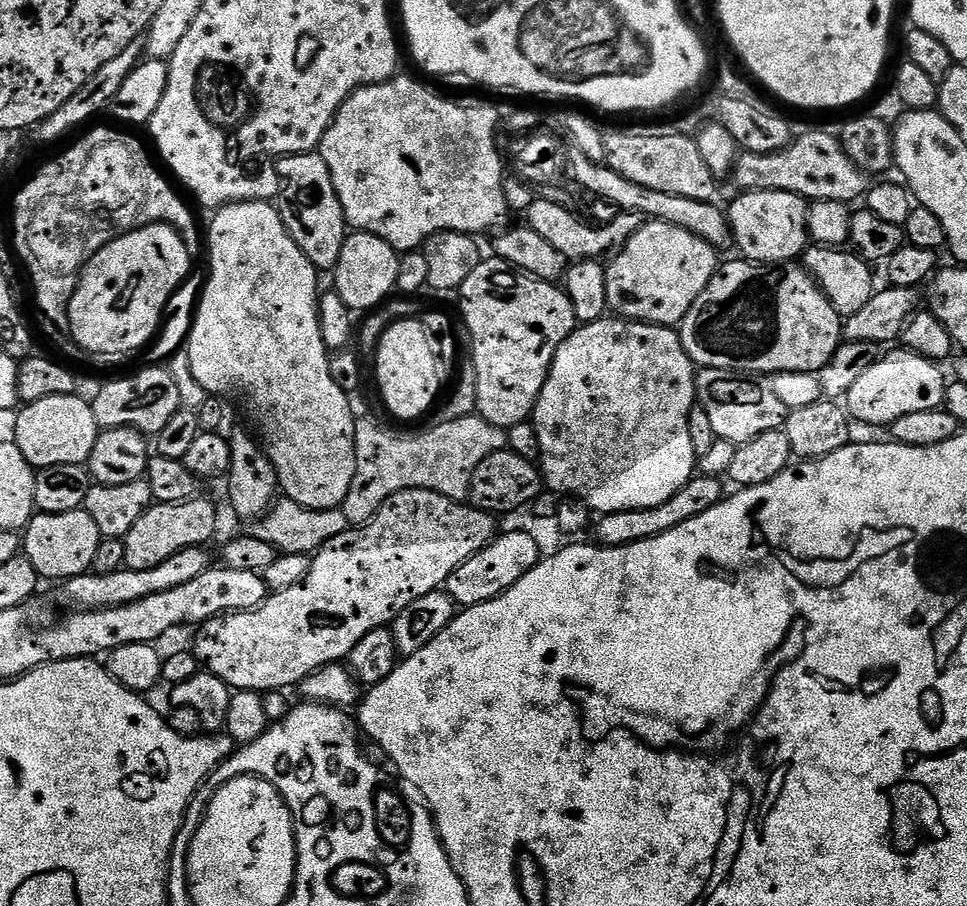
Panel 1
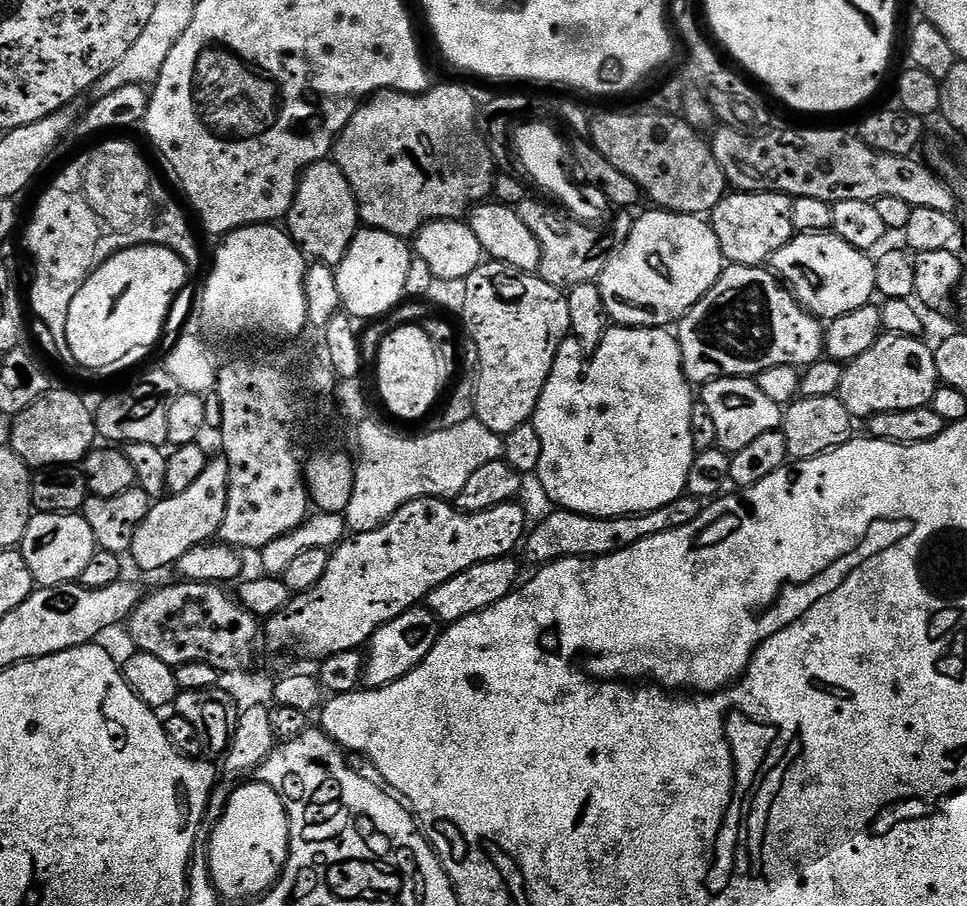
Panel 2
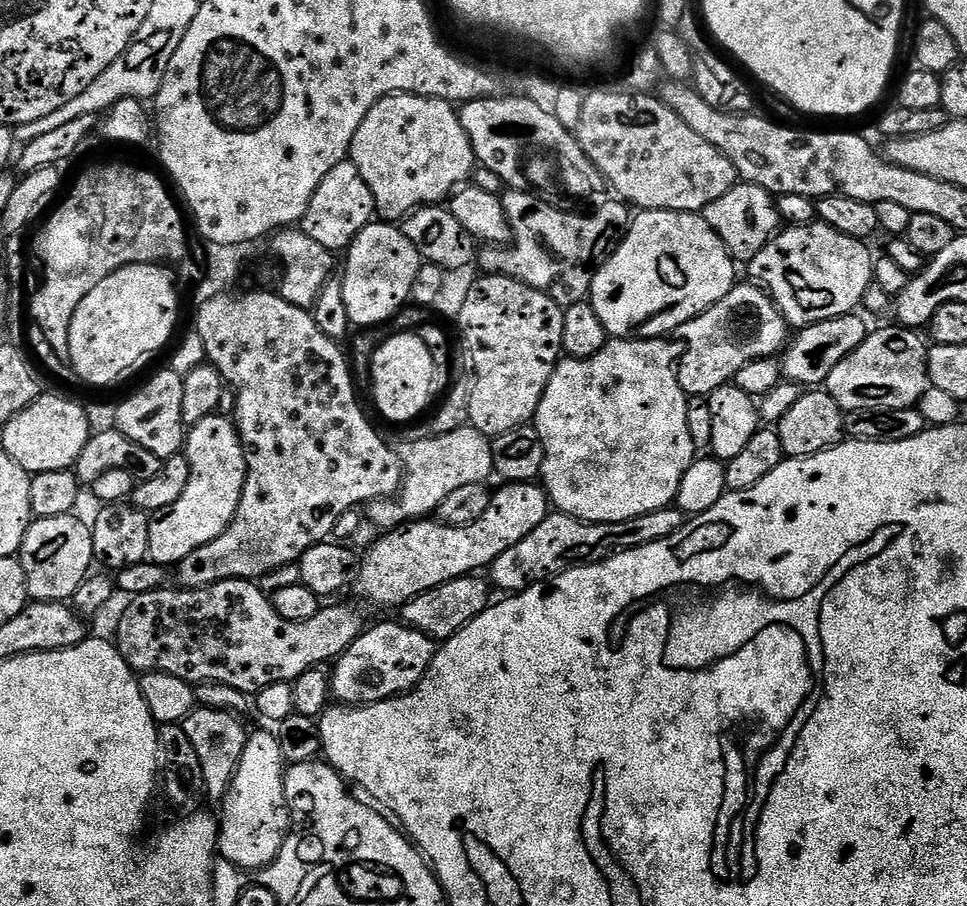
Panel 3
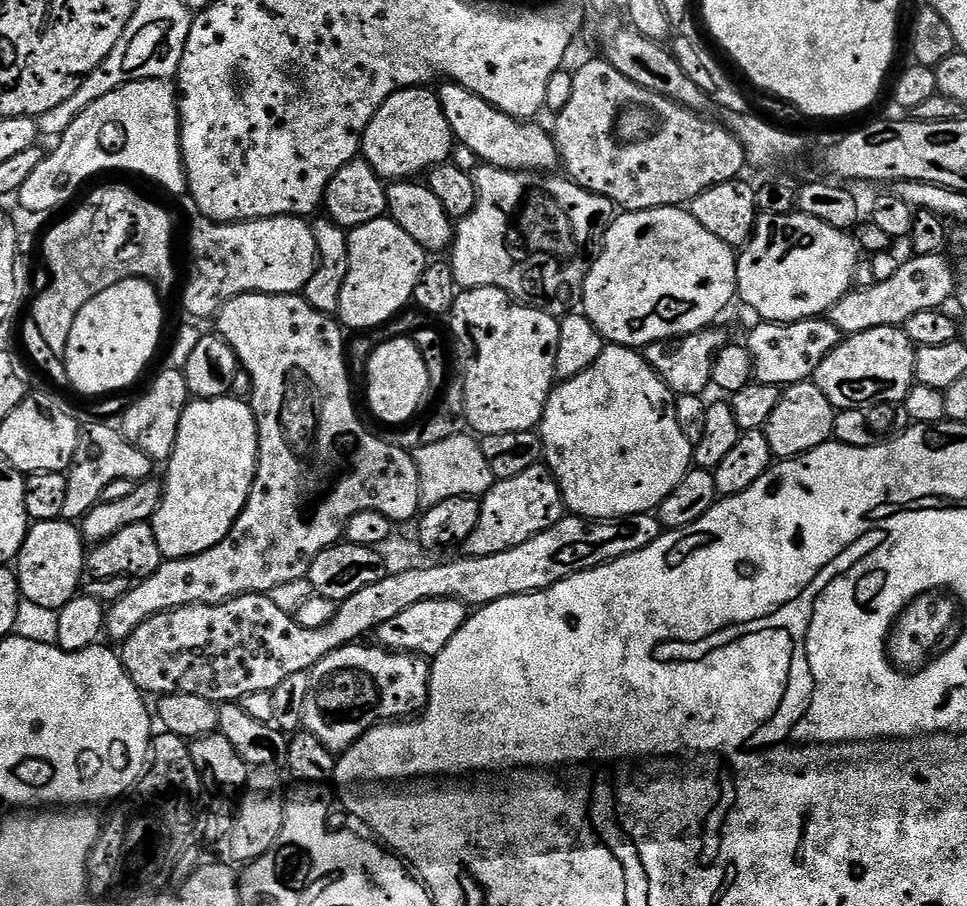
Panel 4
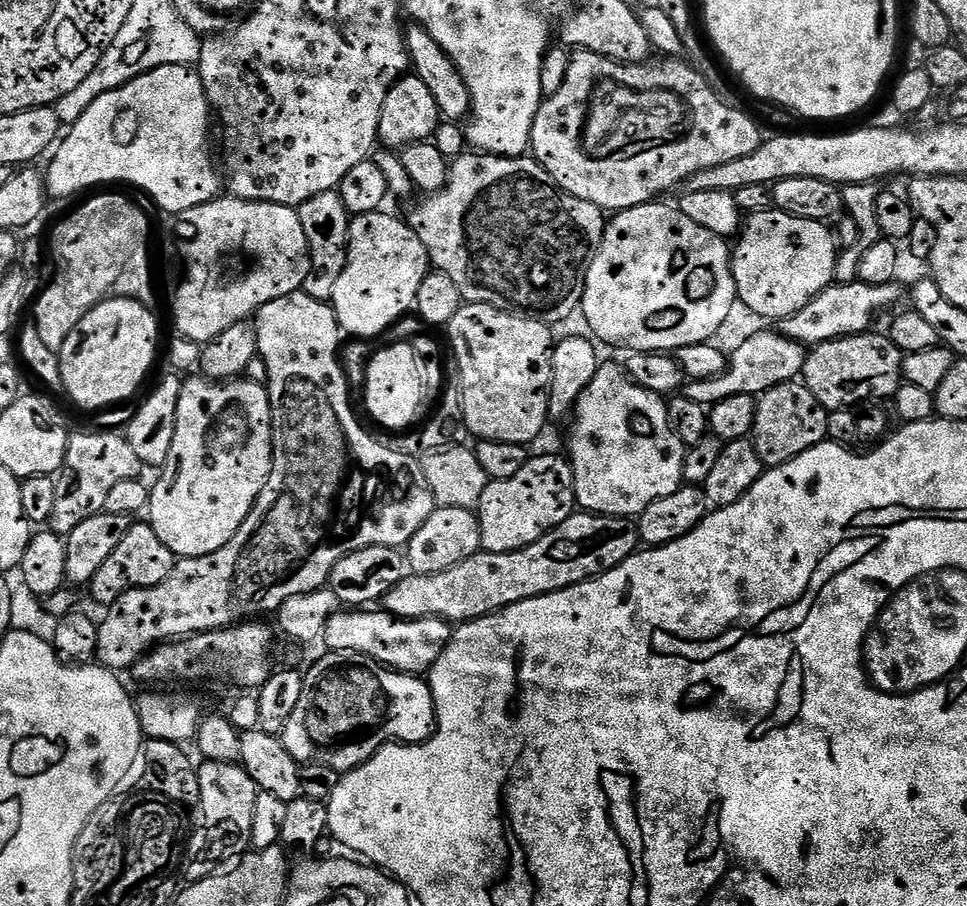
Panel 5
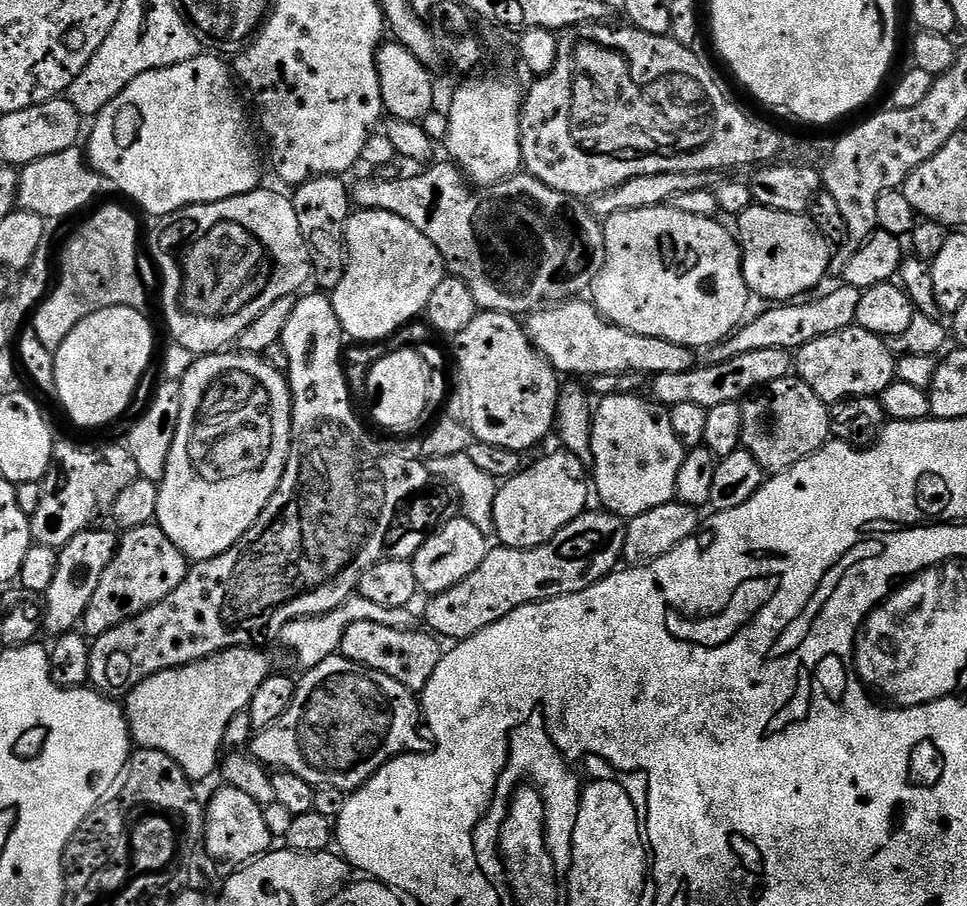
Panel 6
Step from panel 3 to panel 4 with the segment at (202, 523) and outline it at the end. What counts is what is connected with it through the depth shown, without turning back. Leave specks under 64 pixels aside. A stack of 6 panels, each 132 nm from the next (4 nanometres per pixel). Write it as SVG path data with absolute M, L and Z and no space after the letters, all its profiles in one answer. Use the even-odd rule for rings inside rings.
M229 394L222 398L214 398L213 400L197 400L193 399L182 414L182 422L178 426L178 438L174 442L174 450L172 456L166 461L168 468L168 477L163 477L164 497L158 506L158 510L152 516L150 521L154 530L154 538L158 538L158 550L162 550L162 554L169 560L177 560L178 558L186 558L194 554L202 554L206 550L210 550L210 546L218 546L218 542L222 542L222 538L226 538L226 534L234 526L234 522L242 514L242 510L248 501L248 495L252 489L252 483L256 477L256 463L258 462L258 426L256 419L252 413L251 403L247 399L235 400L235 395Z

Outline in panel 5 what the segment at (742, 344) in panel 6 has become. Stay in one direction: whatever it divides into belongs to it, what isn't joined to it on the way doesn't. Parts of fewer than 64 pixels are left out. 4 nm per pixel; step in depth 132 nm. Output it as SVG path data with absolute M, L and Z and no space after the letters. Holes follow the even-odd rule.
M893 282L882 286L870 286L869 284L829 284L822 294L818 294L798 314L790 314L786 319L779 321L778 330L783 336L797 340L805 346L825 344L831 340L841 340L847 336L859 336L867 333L872 324L872 319L879 312L892 308L900 300L899 283Z

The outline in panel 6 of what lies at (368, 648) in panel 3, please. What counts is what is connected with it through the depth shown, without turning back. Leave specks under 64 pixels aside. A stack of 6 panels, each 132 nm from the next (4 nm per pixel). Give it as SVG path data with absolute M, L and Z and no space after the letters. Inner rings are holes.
M337 654L326 658L326 662L318 662L318 666L307 669L303 675L296 685L290 710L286 710L286 714L282 714L282 718L270 727L259 729L250 741L251 755L269 769L298 774L298 778L313 786L334 786L345 794L351 794L388 761L425 751L426 745L420 737L421 701L417 693L390 678L390 674L370 670Z

